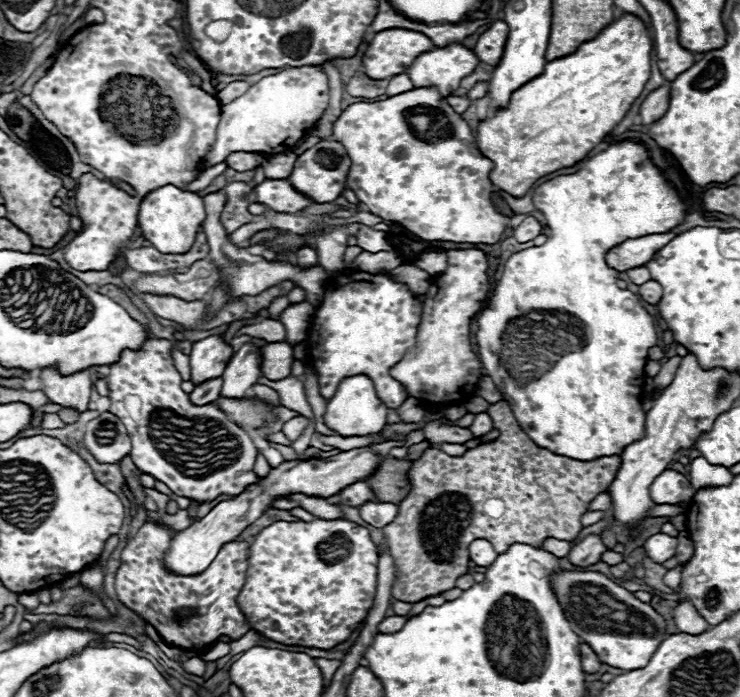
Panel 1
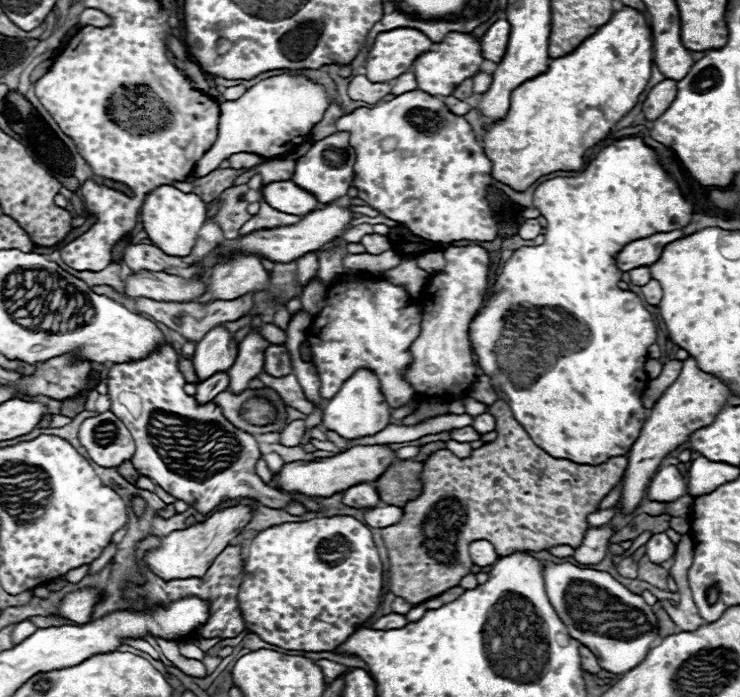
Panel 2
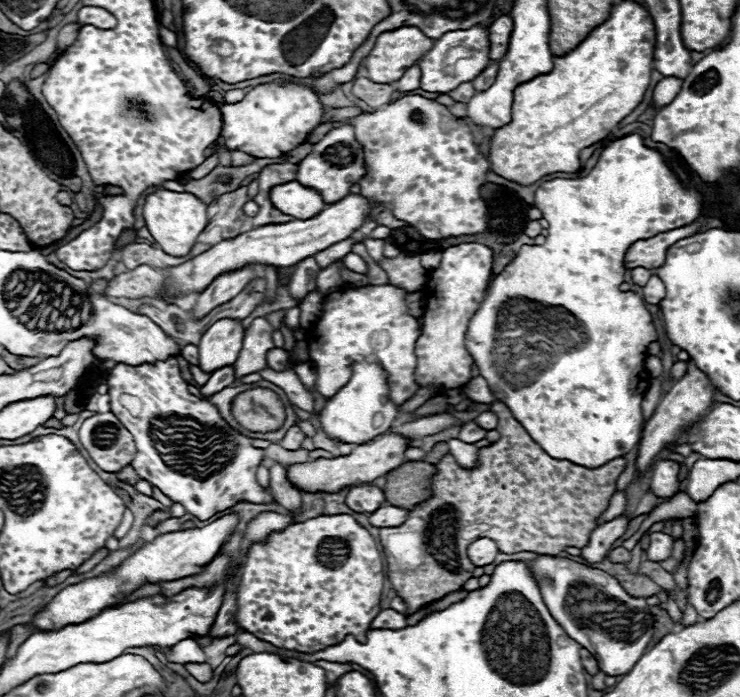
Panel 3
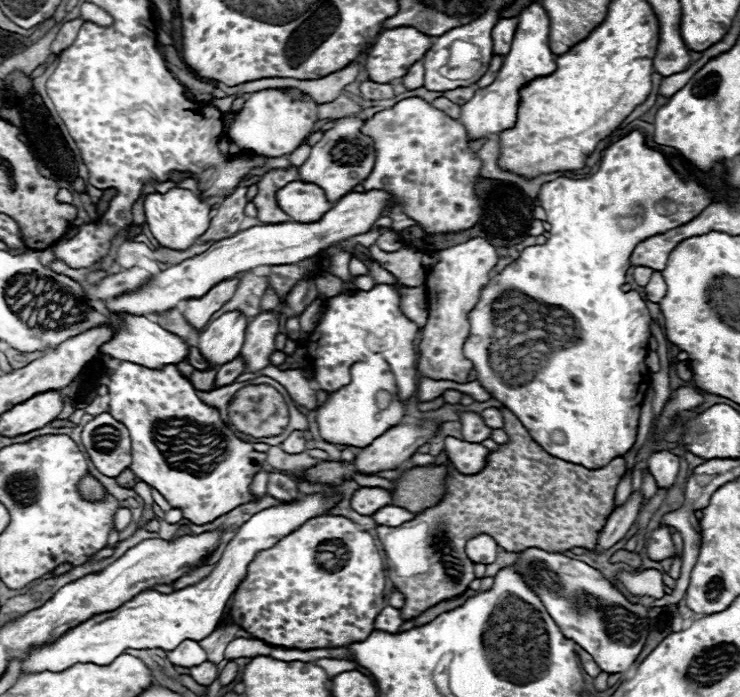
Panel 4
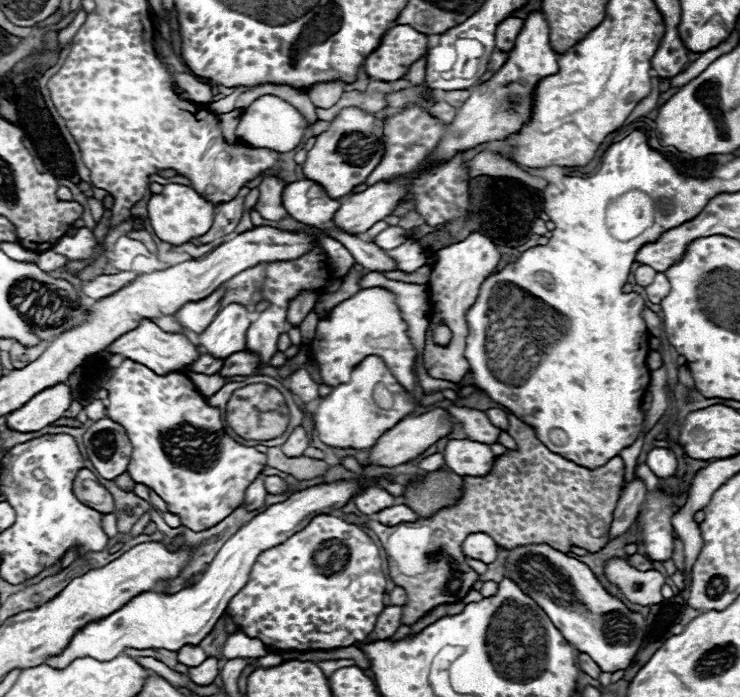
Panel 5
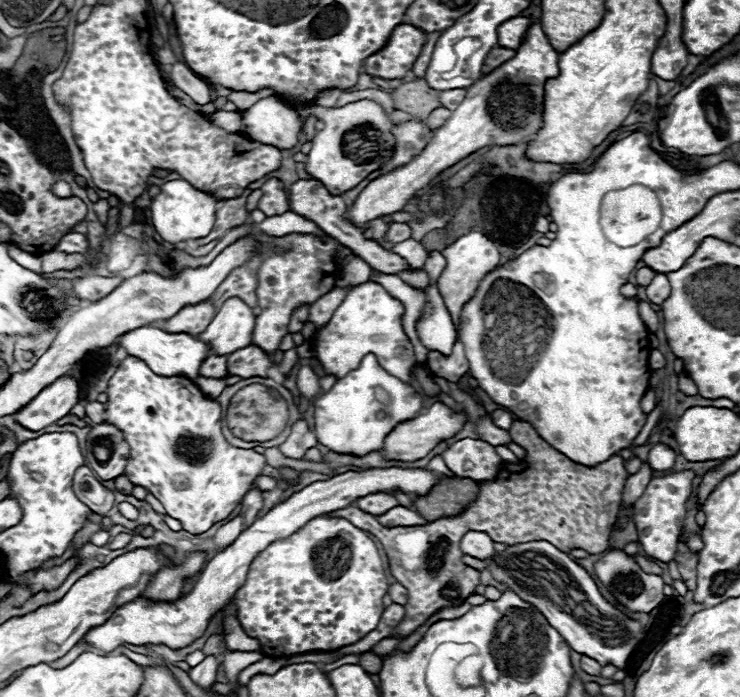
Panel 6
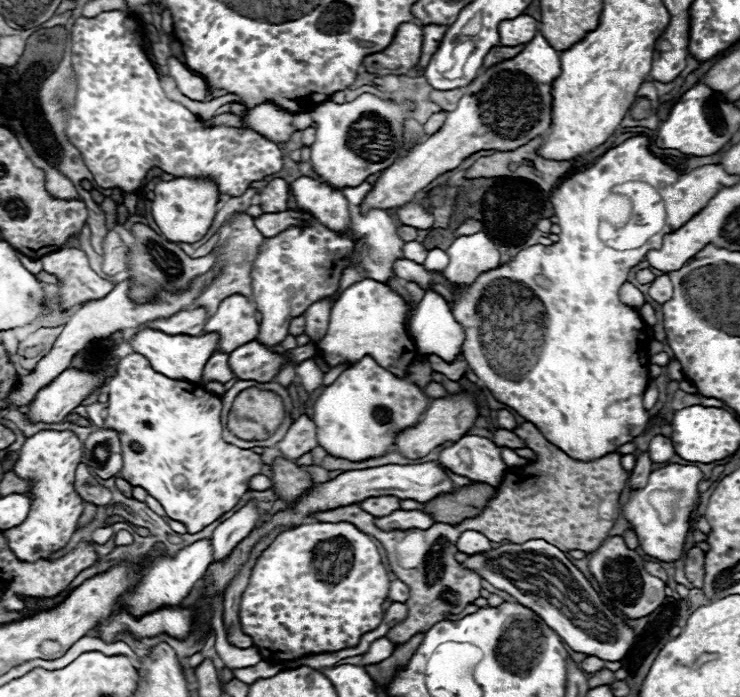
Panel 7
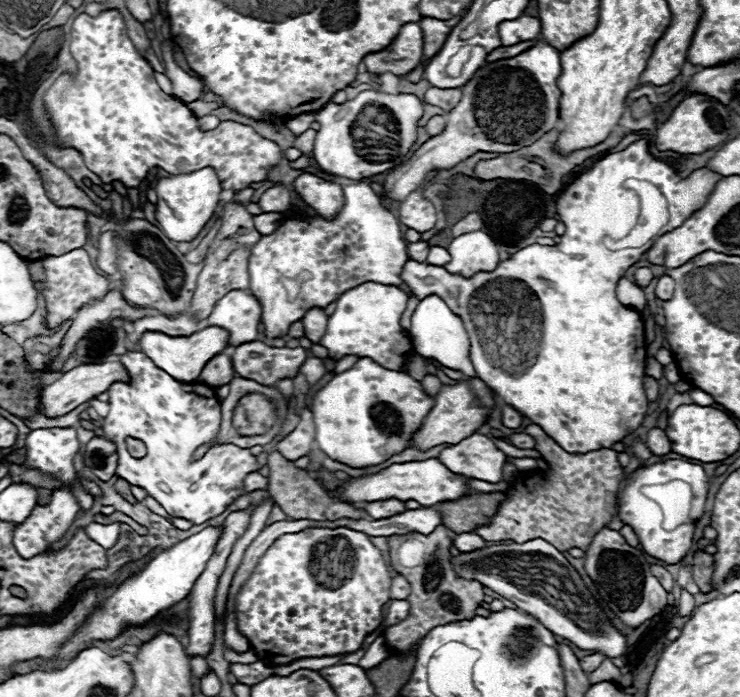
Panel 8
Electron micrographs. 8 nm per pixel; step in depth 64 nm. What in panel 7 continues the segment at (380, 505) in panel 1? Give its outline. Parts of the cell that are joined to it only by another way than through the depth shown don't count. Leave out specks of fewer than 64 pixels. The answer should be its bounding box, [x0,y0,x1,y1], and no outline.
[376,510,434,530]

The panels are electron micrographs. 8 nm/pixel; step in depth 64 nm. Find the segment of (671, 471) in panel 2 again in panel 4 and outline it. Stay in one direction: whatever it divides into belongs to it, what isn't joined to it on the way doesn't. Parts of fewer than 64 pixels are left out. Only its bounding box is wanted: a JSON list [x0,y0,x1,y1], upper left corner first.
[648,452,678,490]

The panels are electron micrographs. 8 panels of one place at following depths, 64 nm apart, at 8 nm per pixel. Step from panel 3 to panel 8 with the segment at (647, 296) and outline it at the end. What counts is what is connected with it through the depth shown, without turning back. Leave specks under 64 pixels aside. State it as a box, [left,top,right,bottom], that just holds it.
[656,276,674,300]

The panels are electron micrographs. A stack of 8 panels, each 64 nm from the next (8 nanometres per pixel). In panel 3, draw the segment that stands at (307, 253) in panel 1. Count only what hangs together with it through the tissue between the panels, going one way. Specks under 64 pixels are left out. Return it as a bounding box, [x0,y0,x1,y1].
[288,256,320,302]

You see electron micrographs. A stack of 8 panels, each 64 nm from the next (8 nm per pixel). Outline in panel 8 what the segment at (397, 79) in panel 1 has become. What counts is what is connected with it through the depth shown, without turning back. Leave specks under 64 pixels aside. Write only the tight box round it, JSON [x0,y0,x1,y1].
[418,16,460,62]

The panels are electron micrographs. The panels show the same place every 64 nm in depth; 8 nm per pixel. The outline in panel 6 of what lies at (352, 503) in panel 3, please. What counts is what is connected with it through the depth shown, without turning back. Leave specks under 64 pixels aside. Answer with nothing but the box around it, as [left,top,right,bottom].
[356,492,398,514]

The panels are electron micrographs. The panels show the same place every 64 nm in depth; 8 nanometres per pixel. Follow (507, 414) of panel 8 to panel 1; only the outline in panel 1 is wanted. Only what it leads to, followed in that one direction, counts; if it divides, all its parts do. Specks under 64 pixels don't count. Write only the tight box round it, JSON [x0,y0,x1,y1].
[468,412,494,436]

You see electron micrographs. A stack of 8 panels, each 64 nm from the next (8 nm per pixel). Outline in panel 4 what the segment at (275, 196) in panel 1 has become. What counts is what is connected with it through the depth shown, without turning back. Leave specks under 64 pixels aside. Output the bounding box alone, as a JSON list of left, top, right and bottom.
[276,180,332,222]

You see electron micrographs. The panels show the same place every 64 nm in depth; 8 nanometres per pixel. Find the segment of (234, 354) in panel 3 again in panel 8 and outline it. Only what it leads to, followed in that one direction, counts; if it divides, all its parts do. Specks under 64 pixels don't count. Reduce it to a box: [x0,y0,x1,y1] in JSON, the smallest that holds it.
[204,290,262,348]

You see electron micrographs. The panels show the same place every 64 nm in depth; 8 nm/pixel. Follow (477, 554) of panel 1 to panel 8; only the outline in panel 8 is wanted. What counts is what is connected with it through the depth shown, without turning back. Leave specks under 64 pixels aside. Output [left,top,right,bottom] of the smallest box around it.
[454,532,486,552]

